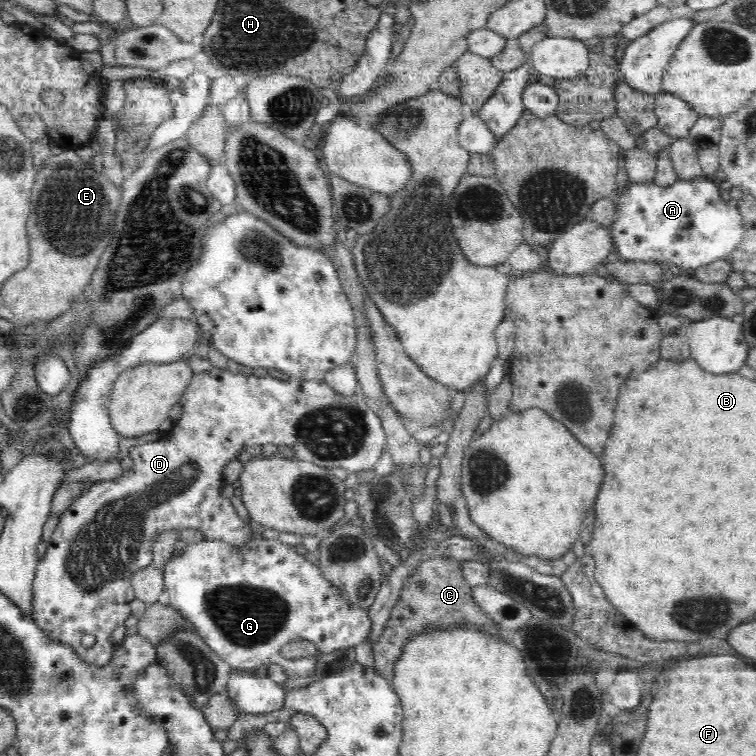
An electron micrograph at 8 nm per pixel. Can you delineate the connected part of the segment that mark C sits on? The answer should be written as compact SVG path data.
M446 555L430 557L418 564L402 587L398 602L392 608L386 627L380 638L372 644L376 672L391 680L395 666L403 655L404 647L412 638L420 634L433 634L448 627L473 627L473 630L492 635L493 638L508 639L509 633L503 630L487 612L476 604L472 596L472 586L463 575L463 560Z

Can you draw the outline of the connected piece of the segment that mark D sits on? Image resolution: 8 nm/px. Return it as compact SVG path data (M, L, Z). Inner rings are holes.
M213 367L210 372L202 372L195 374L186 391L179 400L182 405L182 414L180 418L174 421L174 426L171 431L162 435L162 438L157 441L148 442L142 445L132 446L128 448L130 458L132 458L132 468L123 470L117 479L109 481L95 482L82 492L82 496L78 496L75 502L72 502L69 510L59 516L59 522L52 533L47 551L43 559L37 561L37 569L33 577L33 597L32 610L35 623L41 629L45 629L54 641L63 641L71 645L75 649L80 659L87 662L93 668L105 668L114 662L114 654L117 646L112 645L112 632L118 626L124 623L124 620L130 616L130 602L136 600L136 595L132 588L132 576L136 572L140 572L143 568L153 564L153 548L156 539L160 535L166 534L167 531L181 531L186 528L192 528L194 531L199 531L209 542L225 543L226 546L233 547L237 554L242 554L244 550L252 542L254 542L255 534L250 529L250 525L243 521L236 513L236 510L231 504L231 500L222 496L222 470L224 466L230 462L230 458L237 458L238 452L246 446L264 446L264 444L284 444L290 446L294 451L294 458L300 459L322 468L344 468L347 472L360 472L360 470L372 469L376 462L380 460L384 448L386 448L387 438L386 431L382 428L383 421L380 420L372 409L366 405L366 397L360 393L343 394L337 393L325 380L312 379L296 379L290 377L288 380L280 380L266 376L266 378L256 378L250 373L234 373L230 370ZM84 634L93 634L95 636L95 644L92 647L82 647L82 636Z

